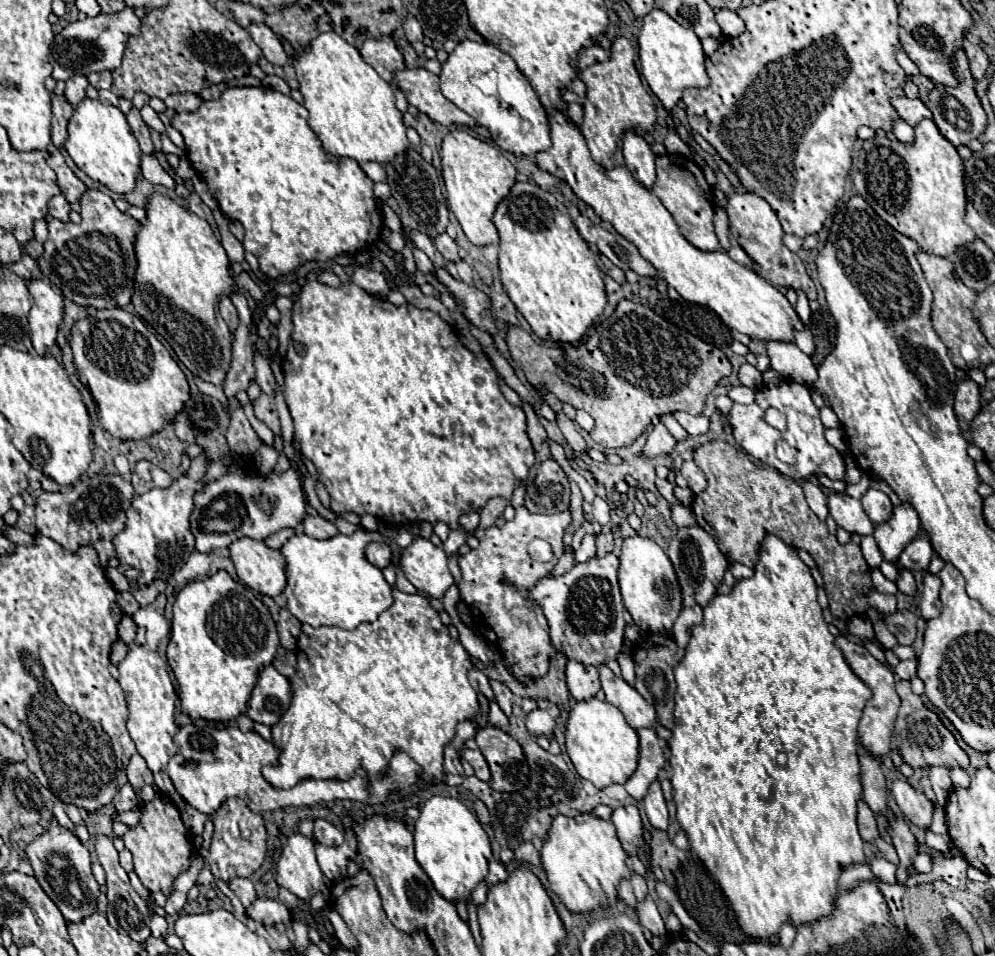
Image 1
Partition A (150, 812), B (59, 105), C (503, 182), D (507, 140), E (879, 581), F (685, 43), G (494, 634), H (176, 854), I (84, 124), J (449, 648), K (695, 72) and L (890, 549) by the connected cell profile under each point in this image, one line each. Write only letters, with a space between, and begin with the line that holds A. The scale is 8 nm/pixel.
A H
B
C
D
E
F K
G
I
J
L

